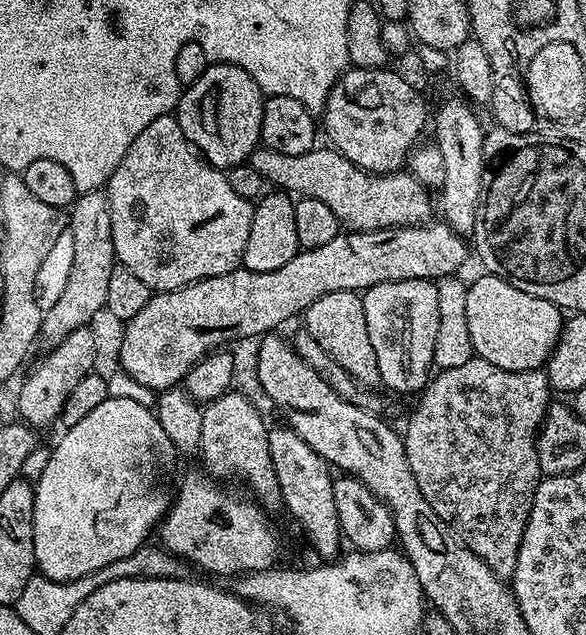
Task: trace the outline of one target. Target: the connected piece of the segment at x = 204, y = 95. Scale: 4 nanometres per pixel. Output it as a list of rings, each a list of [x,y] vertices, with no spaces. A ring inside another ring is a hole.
[[[212,62],[202,78],[181,91],[174,115],[182,126],[182,134],[186,134],[197,153],[212,167],[227,170],[243,163],[260,144],[265,99],[265,93],[246,70],[233,64]]]

